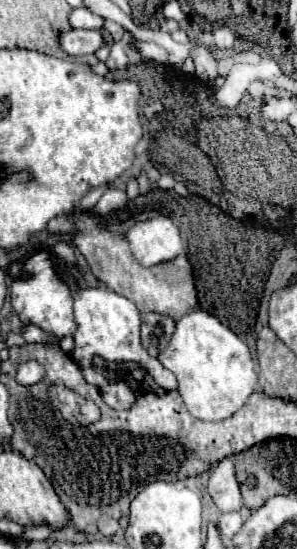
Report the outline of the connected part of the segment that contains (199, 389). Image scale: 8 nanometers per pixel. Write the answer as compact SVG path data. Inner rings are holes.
M193 311L177 321L167 349L157 357L179 381L179 393L193 417L221 421L231 417L257 389L257 373L251 351L227 325L207 311Z

